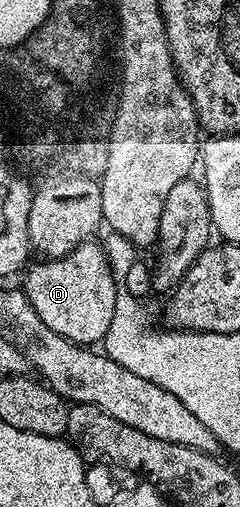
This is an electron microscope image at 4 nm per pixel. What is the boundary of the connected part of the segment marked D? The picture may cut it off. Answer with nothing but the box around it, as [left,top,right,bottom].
[23,241,119,344]

